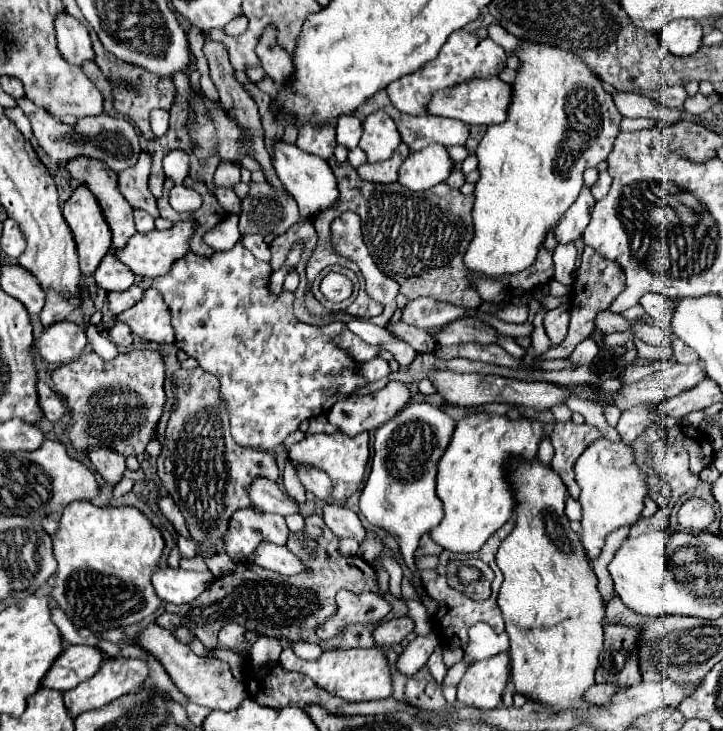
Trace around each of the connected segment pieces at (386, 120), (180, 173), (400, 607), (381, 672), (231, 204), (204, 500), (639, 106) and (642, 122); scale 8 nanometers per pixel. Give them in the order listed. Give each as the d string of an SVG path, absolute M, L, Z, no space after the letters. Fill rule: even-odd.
M377 111L367 115L363 121L363 135L359 147L367 153L367 161L385 161L399 147L401 135L393 123L393 119L385 111Z
M173 149L165 155L162 165L167 177L171 177L175 183L181 183L189 173L189 155L181 149Z
M389 591L385 593L387 595L387 599L389 599L389 603L391 603L391 611L389 611L389 615L385 617L385 621L389 621L389 619L397 619L397 617L403 617L405 613L407 613L407 605L405 605L405 601L403 599L397 599L397 597L393 597Z
M379 647L371 649L335 649L335 651L325 651L319 659L315 661L305 661L299 659L293 649L283 649L279 657L279 665L289 671L299 671L303 675L309 675L319 687L329 691L331 695L337 695L345 701L373 701L373 699L387 699L393 693L393 683L391 683L391 671L389 671L389 661L385 653Z
M217 187L215 197L217 197L217 201L219 201L229 213L237 213L237 215L239 215L239 211L241 211L241 199L235 195L233 189L229 189L229 187Z
M195 367L193 371L179 369L173 374L173 385L177 386L177 395L175 395L171 419L167 423L163 449L157 459L157 473L161 477L163 487L179 505L189 525L193 541L199 543L197 553L203 553L205 557L209 557L215 553L217 547L223 547L221 539L227 531L227 523L233 511L241 507L253 507L249 503L249 497L245 495L245 487L251 483L251 479L255 479L257 475L263 475L263 477L277 481L279 469L271 453L251 449L251 447L241 447L233 441L231 431L229 431L229 411L219 393L219 379L215 375L203 371L201 367Z
M617 91L613 93L613 101L623 117L651 117L653 101L635 91Z
M623 119L621 131L641 131L641 129L649 129L653 125L655 125L653 119Z

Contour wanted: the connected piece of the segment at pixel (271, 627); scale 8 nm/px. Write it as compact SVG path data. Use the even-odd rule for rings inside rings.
M309 515L305 517L305 533L313 535L319 543L317 547L317 557L303 561L303 565L307 567L307 571L293 575L293 577L285 577L279 575L275 571L265 571L259 565L253 563L245 563L239 561L237 569L229 575L217 577L209 589L205 589L197 599L193 599L193 603L187 605L165 605L165 611L169 613L177 613L181 617L181 623L193 631L207 649L215 649L217 647L217 633L225 623L237 623L243 625L245 629L257 631L259 635L269 635L269 637L277 637L277 639L289 639L289 641L307 641L307 643L315 643L315 631L329 619L335 615L337 611L337 603L335 603L335 593L341 589L347 589L351 593L363 593L363 591L379 591L379 581L377 581L377 571L373 569L373 565L369 565L367 561L363 561L363 557L359 555L343 555L339 551L339 537L335 537L323 523L323 519L319 515Z

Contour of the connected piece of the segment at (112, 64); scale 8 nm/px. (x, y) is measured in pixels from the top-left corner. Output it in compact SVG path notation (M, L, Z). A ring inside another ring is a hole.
M93 29L89 31L91 33L91 43L93 43L93 51L95 51L95 63L99 65L101 73L109 79L111 83L111 89L113 89L113 107L115 111L119 111L121 115L129 117L131 123L135 123L135 127L139 127L139 131L147 137L147 139L153 139L153 133L151 133L151 127L149 127L149 113L153 109L171 109L173 105L173 99L175 99L175 85L171 79L157 79L157 75L149 75L145 73L143 69L139 67L133 67L133 65L127 65L127 63L121 63L119 59L113 59L113 55L109 55L103 47L101 47L101 41L97 39L97 35L93 35Z

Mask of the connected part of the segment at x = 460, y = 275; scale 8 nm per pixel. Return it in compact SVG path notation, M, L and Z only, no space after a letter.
M331 157L327 163L337 177L339 197L329 209L319 211L313 217L319 241L315 253L307 263L305 307L309 309L309 313L317 316L326 313L323 305L309 291L315 277L327 265L337 263L344 266L344 262L350 262L348 263L350 267L356 266L354 262L336 254L330 244L331 221L345 211L353 211L361 217L363 239L365 245L369 247L373 261L385 275L397 279L397 283L401 285L401 293L407 299L427 295L437 301L447 301L461 307L479 307L481 297L473 287L467 285L465 275L471 271L467 271L463 265L465 249L469 245L469 239L473 237L473 223L471 223L473 195L463 195L461 191L451 189L445 183L439 183L429 191L409 191L401 183L369 183L361 179L357 169L351 167L347 161L339 163L335 157Z

